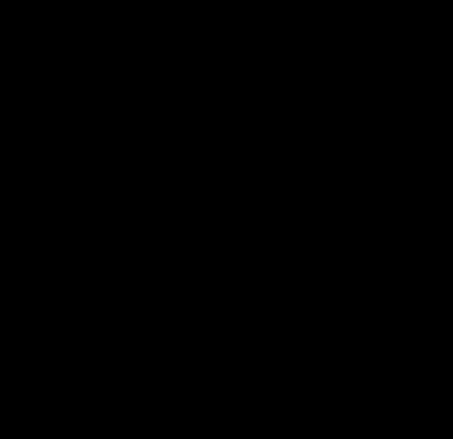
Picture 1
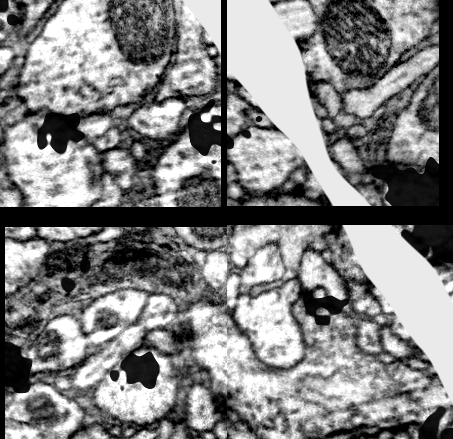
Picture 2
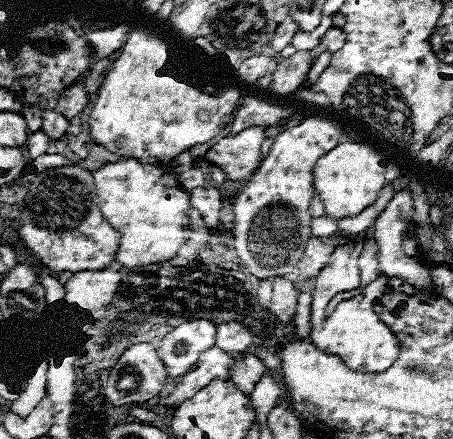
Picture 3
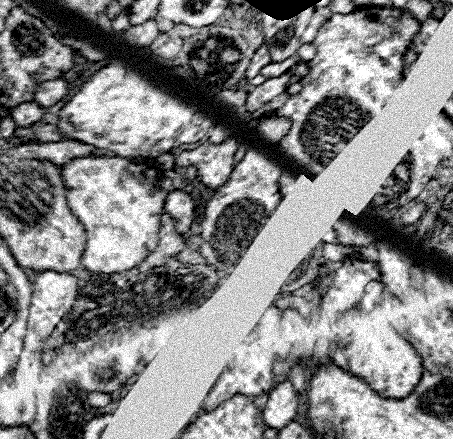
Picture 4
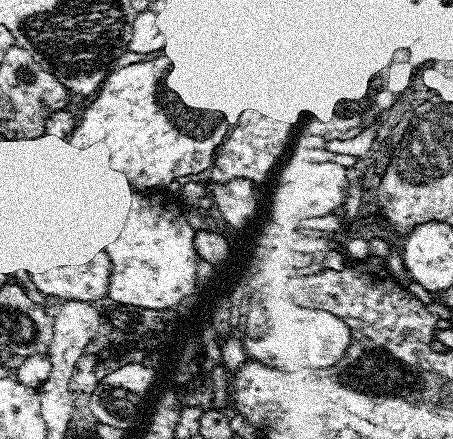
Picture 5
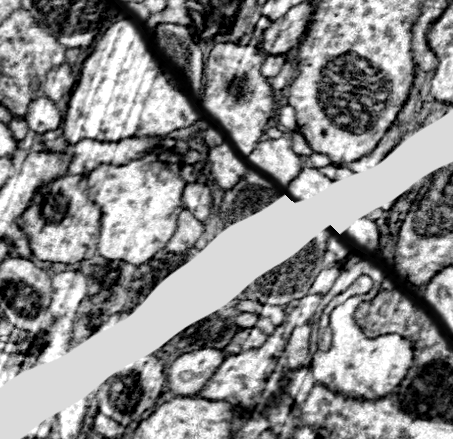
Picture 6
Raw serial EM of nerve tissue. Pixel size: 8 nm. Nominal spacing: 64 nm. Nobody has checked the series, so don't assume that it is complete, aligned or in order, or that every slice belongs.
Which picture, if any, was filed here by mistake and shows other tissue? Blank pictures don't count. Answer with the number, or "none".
none

